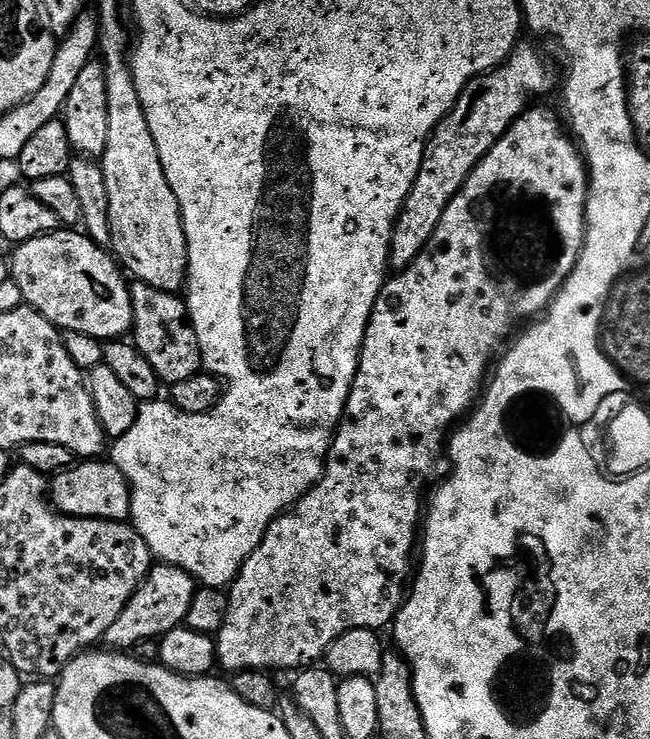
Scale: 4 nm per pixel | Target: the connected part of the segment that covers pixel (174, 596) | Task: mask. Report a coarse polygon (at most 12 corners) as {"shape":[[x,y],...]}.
{"shape":[[157,563],[103,643],[131,650],[181,627],[197,587]]}

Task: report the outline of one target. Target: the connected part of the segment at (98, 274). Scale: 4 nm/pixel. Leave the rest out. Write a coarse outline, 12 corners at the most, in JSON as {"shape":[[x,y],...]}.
{"shape":[[80,230],[15,245],[23,303],[64,332],[132,330],[130,284]]}

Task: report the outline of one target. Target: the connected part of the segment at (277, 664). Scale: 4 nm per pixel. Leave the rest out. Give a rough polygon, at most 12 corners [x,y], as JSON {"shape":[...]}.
{"shape":[[532,106],[385,279],[320,481],[227,589],[228,674],[406,599],[428,479],[584,245]]}

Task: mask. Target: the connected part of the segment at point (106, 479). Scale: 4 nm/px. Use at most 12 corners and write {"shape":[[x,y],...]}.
{"shape":[[88,458],[51,477],[65,516],[127,521],[132,492],[118,466]]}

